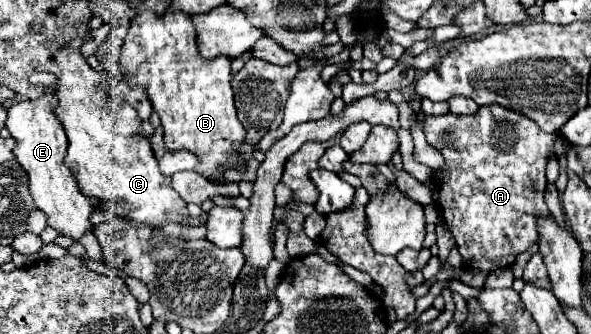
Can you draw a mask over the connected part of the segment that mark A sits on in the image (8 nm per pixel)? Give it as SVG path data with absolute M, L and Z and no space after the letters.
M484 105L476 115L426 117L424 133L432 147L436 147L446 159L446 179L438 185L438 205L442 219L452 231L458 251L462 255L464 269L480 273L494 273L504 267L512 267L516 257L530 249L538 241L538 219L548 219L550 211L544 201L546 189L546 163L556 153L554 133L544 133L532 119L506 109L502 105Z

